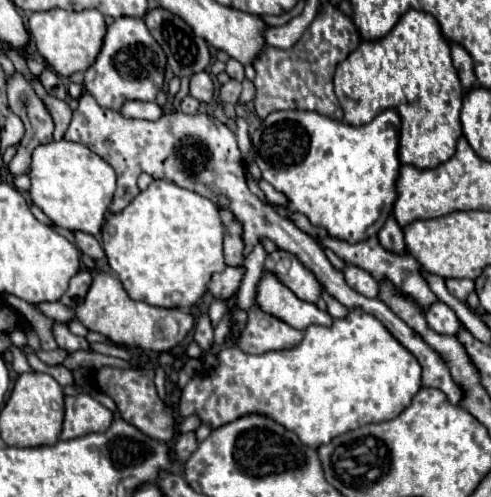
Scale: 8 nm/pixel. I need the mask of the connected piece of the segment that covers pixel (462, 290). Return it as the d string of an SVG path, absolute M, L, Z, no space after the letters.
M448 278L446 280L446 288L452 296L456 296L458 300L466 300L466 296L474 290L474 282L472 280L458 280L458 278Z

